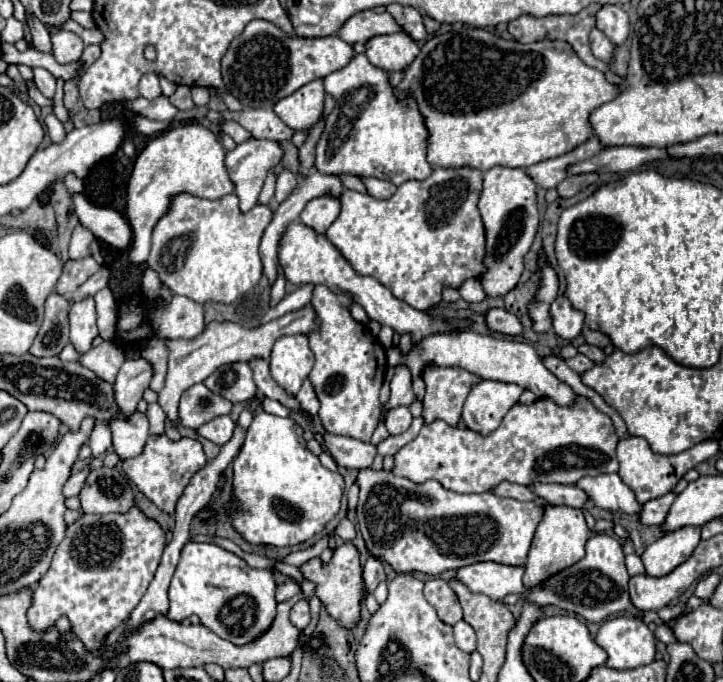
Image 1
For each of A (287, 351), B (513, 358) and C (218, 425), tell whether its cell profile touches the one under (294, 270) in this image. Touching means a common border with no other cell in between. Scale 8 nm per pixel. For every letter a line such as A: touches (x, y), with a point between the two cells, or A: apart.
A: apart
B: touches (438, 332)
C: apart

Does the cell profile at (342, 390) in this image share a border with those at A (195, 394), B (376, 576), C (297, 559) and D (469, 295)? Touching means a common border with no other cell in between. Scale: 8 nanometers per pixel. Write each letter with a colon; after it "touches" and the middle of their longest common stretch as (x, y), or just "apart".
A: apart
B: apart
C: apart
D: apart

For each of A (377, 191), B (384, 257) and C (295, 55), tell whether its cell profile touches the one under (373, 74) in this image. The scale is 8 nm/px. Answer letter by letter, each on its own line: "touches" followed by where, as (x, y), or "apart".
A: touches (381, 179)
B: touches (417, 179)
C: touches (340, 67)

